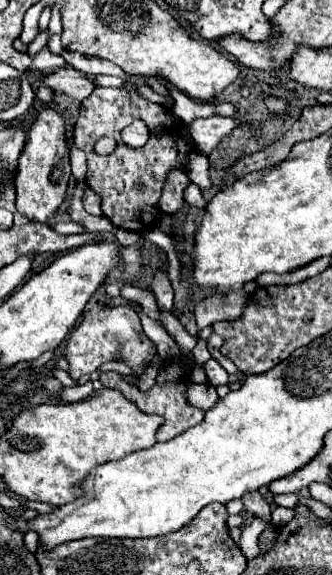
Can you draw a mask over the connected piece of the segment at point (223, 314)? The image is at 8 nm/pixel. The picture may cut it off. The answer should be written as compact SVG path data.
M234 291L226 299L216 297L216 295L214 295L214 299L204 299L194 311L198 331L202 331L204 327L214 325L216 321L238 319L242 315L248 299L250 299L250 295L246 291Z

